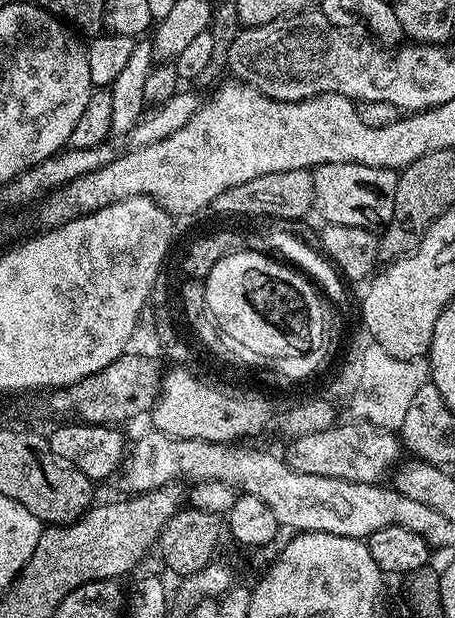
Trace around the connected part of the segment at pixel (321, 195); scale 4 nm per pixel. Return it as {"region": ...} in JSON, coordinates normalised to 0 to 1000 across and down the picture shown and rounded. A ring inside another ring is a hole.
{"region":[[[721,262],[688,273],[690,337],[721,362],[837,372],[870,333],[875,278],[864,272],[791,269],[782,262]]]}

